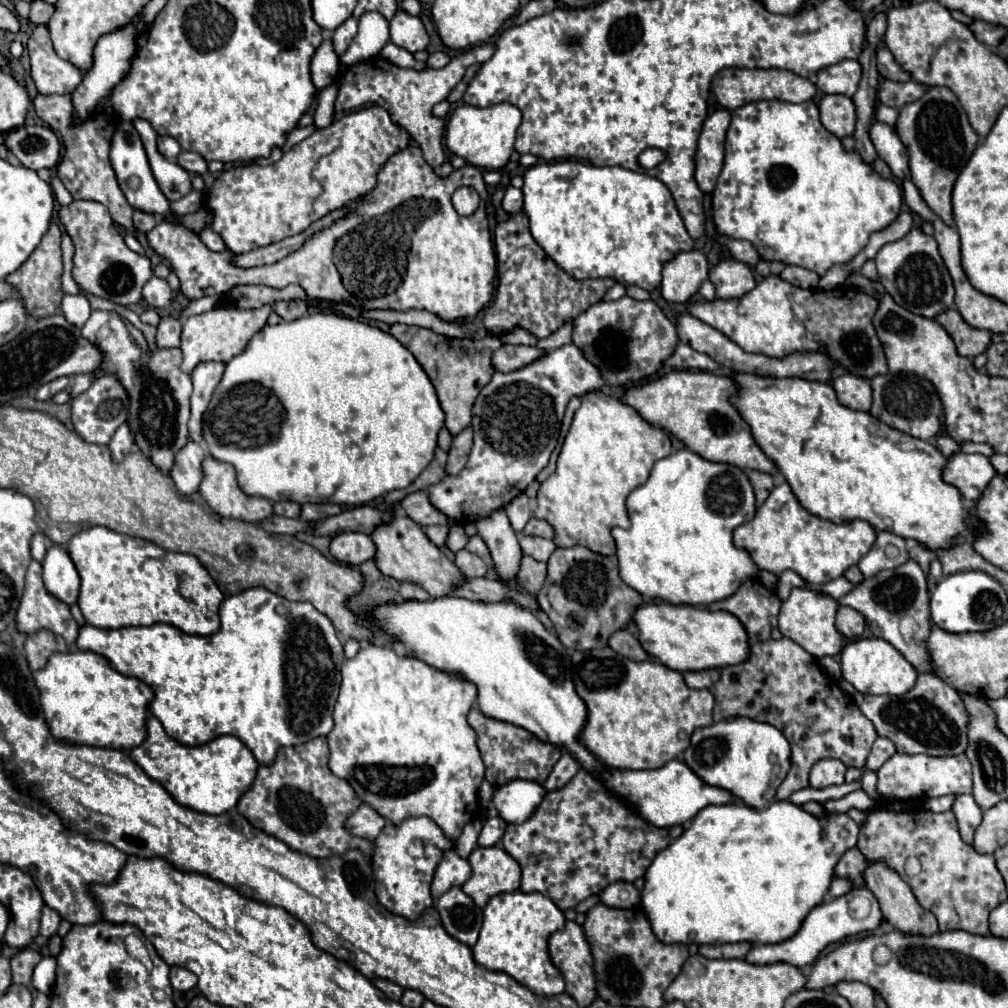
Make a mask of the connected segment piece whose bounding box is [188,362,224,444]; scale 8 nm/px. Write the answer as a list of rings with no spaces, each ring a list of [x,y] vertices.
[[[202,362],[192,370],[192,384],[194,392],[190,398],[190,440],[196,444],[204,444],[202,438],[202,414],[206,412],[212,392],[220,384],[224,374],[224,362]]]

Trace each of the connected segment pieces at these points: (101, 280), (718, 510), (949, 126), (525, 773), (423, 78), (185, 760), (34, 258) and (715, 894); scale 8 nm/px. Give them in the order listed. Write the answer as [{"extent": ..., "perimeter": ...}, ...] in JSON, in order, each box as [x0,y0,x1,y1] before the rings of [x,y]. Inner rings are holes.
[{"extent":[58,200,152,306],"perimeter":[[[74,200],[62,206],[58,218],[64,232],[74,242],[74,280],[90,294],[112,300],[120,306],[136,304],[142,298],[142,286],[152,278],[152,266],[146,256],[132,252],[116,230],[106,206],[94,200]]]},{"extent":[612,450,760,606],"perimeter":[[[678,450],[654,464],[646,484],[638,486],[628,496],[626,508],[632,526],[628,530],[612,530],[620,576],[648,600],[702,606],[732,596],[746,578],[754,578],[760,572],[748,552],[744,548],[736,548],[732,542],[734,528],[752,520],[756,512],[752,484],[748,476],[732,464],[710,462],[690,450]]]},{"extent":[896,86,980,226],"perimeter":[[[932,86],[922,98],[900,108],[896,132],[904,142],[904,146],[908,148],[910,178],[920,190],[922,200],[928,204],[932,212],[936,212],[936,216],[942,218],[944,224],[954,226],[952,188],[956,176],[960,176],[964,164],[968,164],[972,152],[980,142],[980,136],[972,130],[960,100],[950,88]]]},{"extent":[468,708,562,786],"perimeter":[[[472,708],[470,710],[468,724],[478,734],[478,748],[480,748],[484,766],[486,766],[486,780],[492,786],[502,786],[502,784],[508,784],[508,782],[512,782],[516,778],[544,784],[544,780],[548,778],[552,766],[558,762],[558,758],[562,754],[562,748],[560,746],[536,738],[526,728],[514,726],[510,722],[488,718],[478,708]]]},{"extent":[334,44,494,168],"perimeter":[[[492,44],[474,46],[472,50],[462,52],[456,58],[452,58],[450,64],[440,68],[440,70],[432,70],[432,68],[426,68],[426,70],[400,68],[396,64],[390,64],[382,56],[374,56],[374,58],[368,58],[364,62],[358,62],[358,64],[346,68],[340,80],[340,90],[338,90],[338,96],[336,96],[336,102],[334,102],[336,116],[348,114],[350,110],[360,108],[364,104],[378,104],[378,106],[382,106],[384,110],[390,112],[390,116],[392,116],[392,120],[396,124],[400,124],[402,128],[406,128],[410,132],[410,136],[418,142],[426,162],[432,168],[436,168],[436,166],[444,164],[448,158],[446,158],[446,154],[442,150],[444,120],[436,118],[432,114],[432,108],[434,108],[434,104],[446,100],[450,90],[464,78],[468,66],[486,62],[492,56],[492,52],[494,52]]]},{"extent":[130,716,258,814],"perimeter":[[[150,716],[146,722],[146,740],[130,750],[130,758],[148,774],[152,780],[164,784],[168,792],[184,806],[198,812],[220,814],[232,810],[240,796],[252,786],[258,772],[258,760],[236,736],[218,736],[202,746],[182,746],[170,738],[162,724]]]},{"extent":[6,224,62,318],"perimeter":[[[50,224],[50,230],[42,236],[42,242],[32,252],[32,256],[16,270],[12,276],[6,278],[8,284],[16,290],[16,294],[22,298],[24,308],[34,318],[44,318],[54,314],[60,308],[62,302],[62,250],[60,250],[60,228],[58,224]]]},{"extent":[642,800,858,944],"perimeter":[[[776,800],[774,804],[770,804],[764,810],[754,810],[750,806],[738,806],[738,804],[724,804],[724,806],[706,806],[702,808],[696,818],[692,820],[692,824],[684,830],[684,834],[680,838],[676,838],[668,848],[664,848],[662,852],[658,852],[658,856],[652,860],[650,868],[646,870],[646,884],[642,888],[642,908],[652,924],[652,930],[656,932],[656,936],[666,942],[666,944],[674,944],[674,942],[682,942],[682,944],[726,944],[726,942],[752,942],[752,944],[778,944],[780,940],[792,938],[798,930],[800,924],[804,920],[804,916],[808,916],[808,912],[812,908],[816,908],[818,904],[822,904],[822,898],[834,878],[834,868],[840,860],[840,856],[848,850],[848,848],[856,847],[858,842],[858,824],[848,818],[846,814],[826,814],[826,816],[812,816],[810,812],[804,812],[802,806],[792,804],[790,800]],[[826,830],[826,838],[820,838],[820,832]]]}]

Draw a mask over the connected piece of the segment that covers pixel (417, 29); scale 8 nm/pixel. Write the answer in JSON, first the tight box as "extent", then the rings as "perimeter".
{"extent":[390,10,430,52],"perimeter":[[[398,10],[394,18],[390,20],[390,42],[394,42],[400,48],[406,48],[408,52],[424,50],[430,42],[430,36],[420,20],[420,16],[410,16],[404,10]]]}

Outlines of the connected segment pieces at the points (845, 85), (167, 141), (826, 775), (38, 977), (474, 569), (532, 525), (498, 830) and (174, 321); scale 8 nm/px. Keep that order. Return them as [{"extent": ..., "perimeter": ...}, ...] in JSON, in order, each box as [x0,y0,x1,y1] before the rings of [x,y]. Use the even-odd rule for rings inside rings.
[{"extent":[816,60,862,98],"perimeter":[[[842,60],[840,64],[828,66],[816,74],[816,86],[824,94],[844,94],[852,98],[862,78],[862,66],[858,60]]]},{"extent":[158,136,180,162],"perimeter":[[[158,136],[158,150],[164,158],[174,162],[176,156],[180,154],[180,144],[176,140],[172,140],[172,136]]]},{"extent":[810,758,846,788],"perimeter":[[[834,758],[818,760],[810,770],[810,786],[824,788],[830,784],[844,784],[844,772],[846,766],[840,760]]]},{"extent":[32,956,56,994],"perimeter":[[[46,956],[40,960],[40,964],[34,968],[34,976],[32,976],[32,984],[38,992],[50,994],[52,986],[56,982],[56,958],[54,956]]]},{"extent":[456,550,488,578],"perimeter":[[[466,550],[456,552],[456,566],[460,568],[460,572],[464,576],[470,576],[470,578],[484,576],[486,570],[488,570],[488,566],[484,564],[484,560],[480,560],[480,556],[476,556],[472,552],[466,552]]]},{"extent":[524,518,554,538],"perimeter":[[[530,518],[530,522],[524,528],[524,534],[532,534],[532,536],[542,536],[542,538],[554,538],[554,528],[540,518]]]},{"extent":[478,816,506,846],"perimeter":[[[490,816],[484,820],[482,832],[478,836],[478,844],[480,846],[496,846],[504,834],[506,822],[500,816]]]},{"extent":[156,316,182,348],"perimeter":[[[172,316],[162,318],[156,332],[158,348],[176,348],[180,344],[180,332],[182,332],[182,322],[178,318]]]}]

